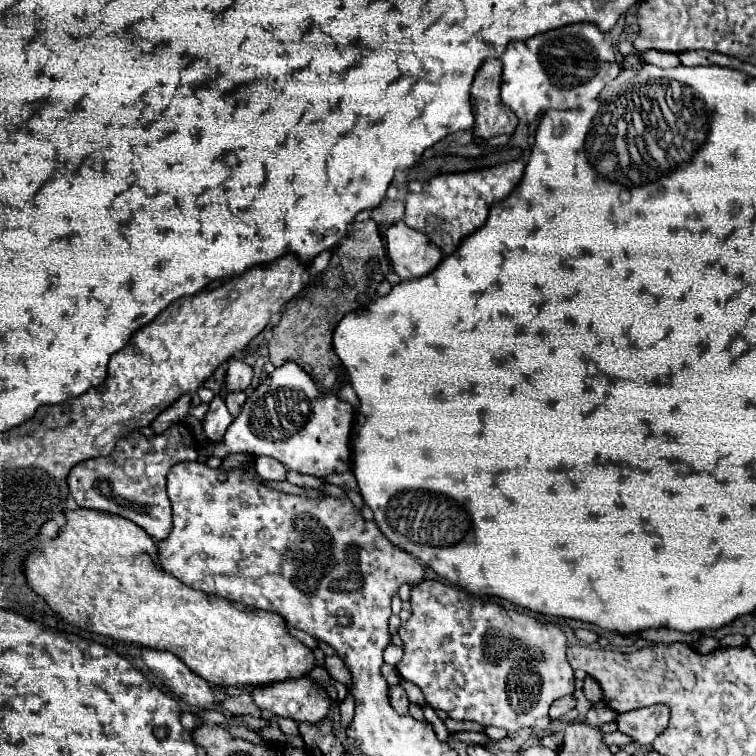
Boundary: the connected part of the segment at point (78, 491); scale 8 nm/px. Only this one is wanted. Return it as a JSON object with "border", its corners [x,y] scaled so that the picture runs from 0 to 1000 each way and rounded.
{"border":[[[235,558],[228,561],[217,574],[193,579],[183,569],[159,579],[148,601],[111,608],[101,614],[90,627],[90,648],[103,669],[140,675],[161,685],[175,688],[193,701],[206,717],[222,709],[228,701],[228,672],[220,656],[220,627],[241,608],[259,608],[259,587],[251,569]]]}

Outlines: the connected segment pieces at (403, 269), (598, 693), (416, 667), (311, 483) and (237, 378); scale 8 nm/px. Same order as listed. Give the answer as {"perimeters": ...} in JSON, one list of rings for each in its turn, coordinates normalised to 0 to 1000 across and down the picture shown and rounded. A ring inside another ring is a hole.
{"perimeters":[[[[524,294],[511,304],[511,328],[519,357],[529,370],[569,362],[585,344],[582,328],[563,310],[553,310],[534,294]]],[[[780,894],[772,899],[772,918],[775,918],[775,923],[778,923],[783,931],[796,929],[796,910],[794,910],[794,905],[791,905],[786,897],[780,897]]],[[[558,767],[556,772],[545,775],[542,799],[545,799],[545,817],[540,823],[534,823],[529,828],[529,833],[526,833],[529,844],[534,847],[534,868],[532,868],[532,876],[524,881],[524,886],[529,889],[532,897],[548,902],[558,913],[563,929],[574,939],[582,937],[585,942],[593,944],[593,950],[598,950],[598,952],[624,952],[624,955],[632,955],[638,960],[659,960],[659,963],[667,963],[672,968],[683,968],[683,966],[696,963],[696,960],[698,963],[722,966],[728,960],[725,937],[730,934],[730,929],[759,915],[759,902],[762,899],[759,899],[759,886],[757,886],[757,881],[749,873],[749,841],[746,841],[746,836],[738,828],[722,825],[722,823],[712,823],[704,815],[688,812],[683,807],[664,804],[656,796],[648,796],[648,794],[640,794],[640,791],[624,791],[614,780],[601,778],[595,772],[587,772],[582,767]]],[[[389,622],[378,624],[378,635],[392,640],[392,643],[399,643],[399,646],[426,646],[429,643],[429,638],[421,635],[418,630],[402,630],[402,627],[389,624]]],[[[302,476],[302,489],[299,489],[299,519],[315,519],[315,516],[325,516],[333,505],[333,487],[328,481],[323,481],[320,476]]]]}

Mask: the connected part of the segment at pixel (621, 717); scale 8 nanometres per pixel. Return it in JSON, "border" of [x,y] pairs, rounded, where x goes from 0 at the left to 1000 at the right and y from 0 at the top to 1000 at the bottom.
{"border":[[[881,934],[844,937],[828,944],[817,944],[815,958],[823,971],[831,971],[844,984],[862,984],[870,971],[884,960],[886,939]]]}

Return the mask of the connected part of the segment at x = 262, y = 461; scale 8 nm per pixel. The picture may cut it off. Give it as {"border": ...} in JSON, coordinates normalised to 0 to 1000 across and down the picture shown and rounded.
{"border":[[[344,603],[339,606],[339,627],[347,635],[376,635],[376,622],[381,622],[376,614],[365,611],[362,606]]]}

